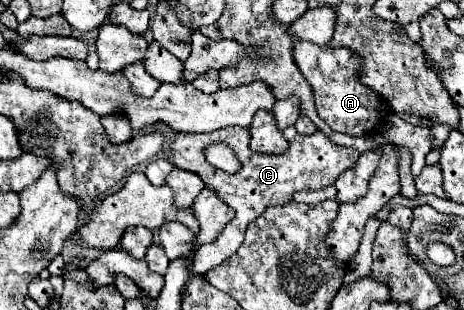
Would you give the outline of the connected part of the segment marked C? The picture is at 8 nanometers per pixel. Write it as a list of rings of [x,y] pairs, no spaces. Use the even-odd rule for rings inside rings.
[[[235,126],[225,127],[221,129],[221,133],[179,133],[171,145],[175,167],[199,175],[205,181],[205,185],[213,189],[219,199],[223,199],[223,203],[235,209],[235,217],[227,223],[227,227],[219,233],[219,237],[213,243],[201,245],[195,251],[191,269],[197,275],[203,275],[213,267],[221,265],[225,259],[229,259],[243,243],[245,227],[253,219],[257,219],[267,207],[291,201],[291,195],[295,191],[321,189],[333,185],[335,179],[349,167],[353,167],[353,163],[359,159],[359,153],[355,149],[333,145],[321,131],[309,137],[297,135],[295,141],[289,143],[289,149],[283,155],[255,155],[251,153],[249,142],[249,129]],[[213,143],[223,143],[235,151],[237,159],[241,161],[241,169],[237,173],[226,173],[216,169],[205,159],[205,147]]]

